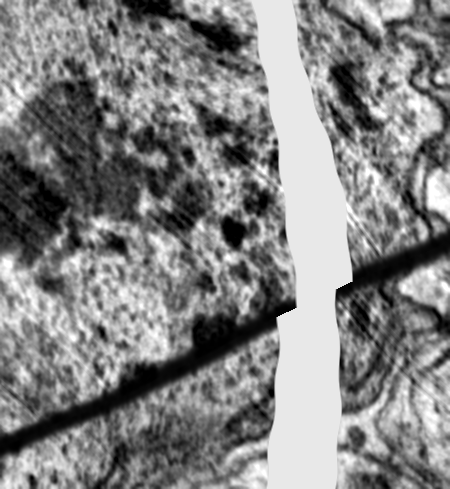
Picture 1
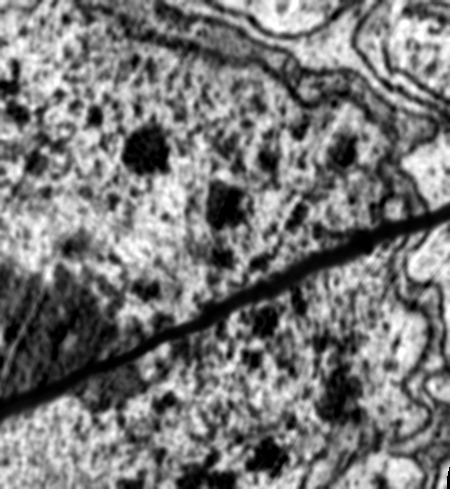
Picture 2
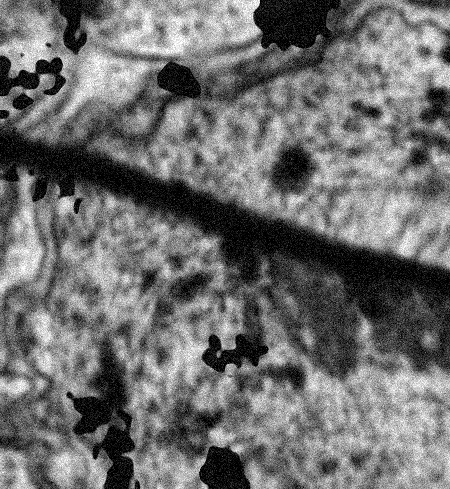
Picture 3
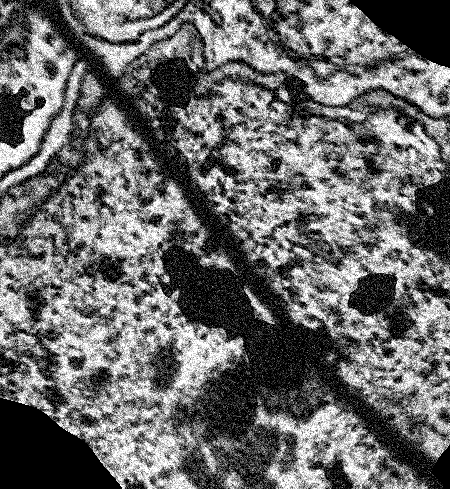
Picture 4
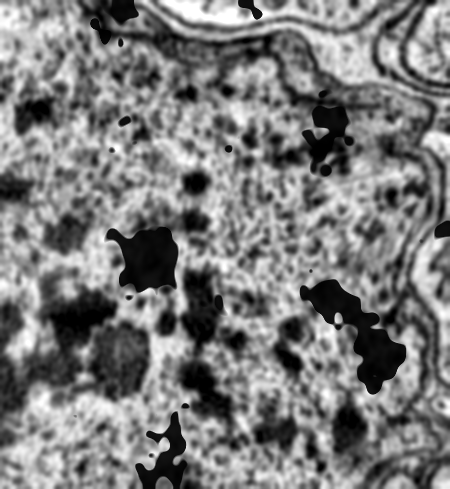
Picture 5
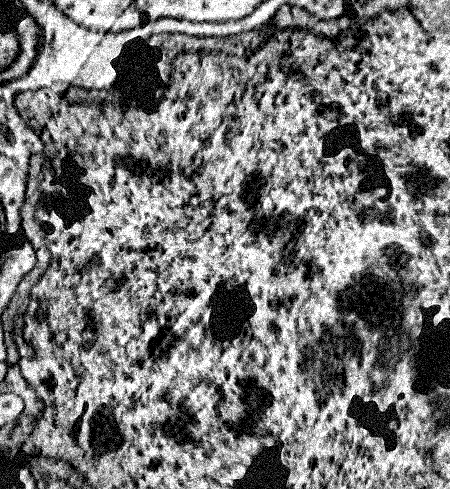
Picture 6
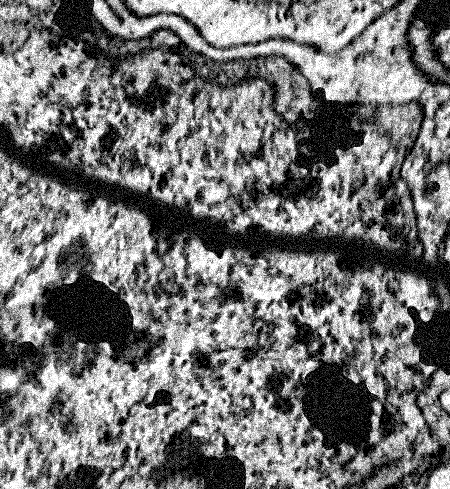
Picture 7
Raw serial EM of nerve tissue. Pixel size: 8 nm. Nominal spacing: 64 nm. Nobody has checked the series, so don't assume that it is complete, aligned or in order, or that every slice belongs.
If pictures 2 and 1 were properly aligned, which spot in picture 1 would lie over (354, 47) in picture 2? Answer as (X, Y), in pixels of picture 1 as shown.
(385, 417)

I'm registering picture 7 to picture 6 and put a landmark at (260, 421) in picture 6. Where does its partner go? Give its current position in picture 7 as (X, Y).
(208, 377)

